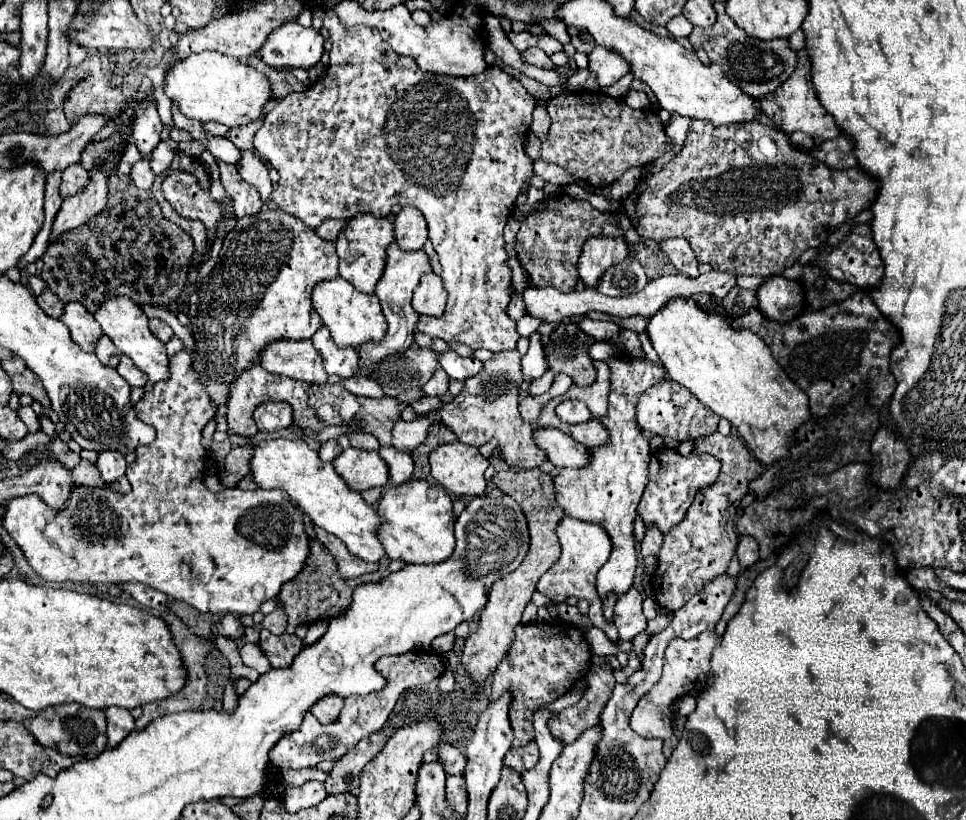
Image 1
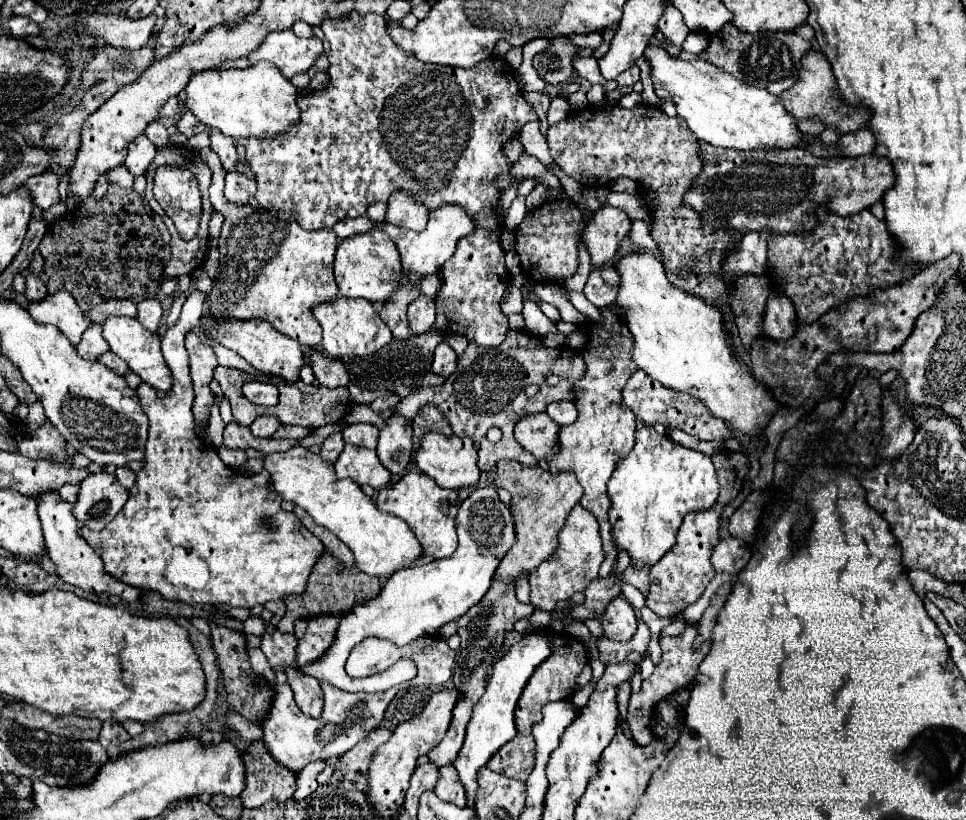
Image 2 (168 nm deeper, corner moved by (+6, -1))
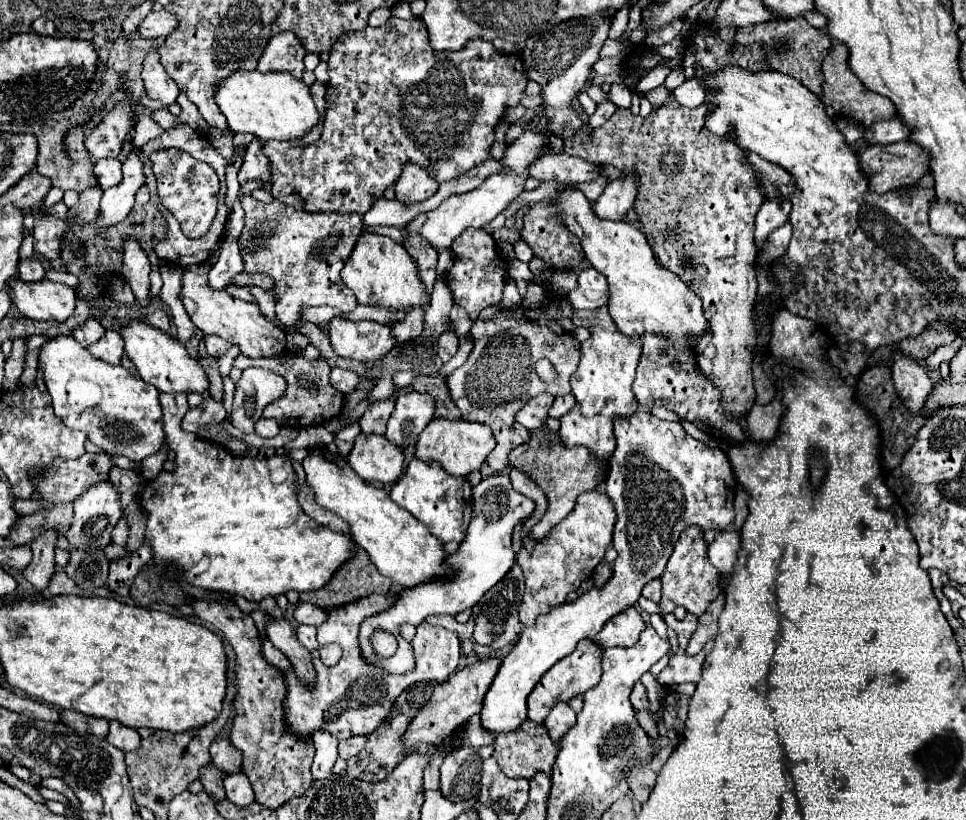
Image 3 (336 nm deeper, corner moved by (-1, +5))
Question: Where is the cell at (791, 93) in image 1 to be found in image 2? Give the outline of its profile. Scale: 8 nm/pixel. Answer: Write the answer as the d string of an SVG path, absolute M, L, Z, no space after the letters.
M810 49L804 57L802 57L802 69L800 69L800 79L796 81L796 85L788 91L784 91L780 95L780 99L784 101L784 107L788 107L788 111L798 119L806 119L806 117L816 117L820 119L826 127L834 127L840 135L844 133L852 133L856 129L862 129L868 125L870 121L870 111L866 107L858 107L858 105L852 105L852 113L846 113L846 115L840 115L838 111L840 109L846 109L846 105L842 105L844 101L838 97L836 93L836 79L834 79L834 73L830 69L830 63L826 59L824 53L820 51L814 51Z

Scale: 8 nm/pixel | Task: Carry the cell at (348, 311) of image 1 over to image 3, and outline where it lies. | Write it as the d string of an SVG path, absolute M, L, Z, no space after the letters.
M345 317L331 319L329 337L337 355L357 361L373 361L389 353L395 345L389 325L377 321L349 321Z

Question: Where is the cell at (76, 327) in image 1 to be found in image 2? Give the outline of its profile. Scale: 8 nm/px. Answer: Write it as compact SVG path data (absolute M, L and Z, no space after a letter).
M58 291L46 295L40 301L30 301L26 305L26 311L36 323L54 325L56 329L60 329L72 345L78 345L84 329L90 327L90 321L86 321L84 313L68 291Z

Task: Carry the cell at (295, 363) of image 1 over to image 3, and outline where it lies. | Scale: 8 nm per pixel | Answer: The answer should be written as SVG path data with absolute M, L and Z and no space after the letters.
M211 263L191 265L183 273L183 289L181 289L181 301L195 323L195 327L203 333L211 333L217 337L223 337L231 341L233 345L239 345L241 353L251 359L261 357L275 357L285 353L285 331L277 325L273 325L255 303L247 303L241 299L235 299L227 295L225 291L213 291L207 287L207 273L211 269Z

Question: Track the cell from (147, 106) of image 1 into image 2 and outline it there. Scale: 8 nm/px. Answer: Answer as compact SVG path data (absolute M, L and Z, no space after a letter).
M140 135L140 137L136 137L136 139L130 143L130 147L128 147L128 157L126 157L126 161L124 161L124 167L126 167L134 177L144 175L148 163L154 159L154 155L156 155L154 143L150 143L144 135Z

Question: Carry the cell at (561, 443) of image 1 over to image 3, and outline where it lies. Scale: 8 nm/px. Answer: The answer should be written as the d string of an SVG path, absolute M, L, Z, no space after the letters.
M539 395L533 397L519 413L517 413L517 421L527 429L527 431L541 431L545 427L547 421L547 411L553 403L553 395Z

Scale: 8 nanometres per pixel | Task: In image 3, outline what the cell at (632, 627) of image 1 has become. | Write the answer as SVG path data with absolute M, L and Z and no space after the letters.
M629 607L627 611L615 615L615 619L609 619L595 641L601 649L631 647L639 641L639 635L645 627L647 623L643 621L641 613L635 607Z

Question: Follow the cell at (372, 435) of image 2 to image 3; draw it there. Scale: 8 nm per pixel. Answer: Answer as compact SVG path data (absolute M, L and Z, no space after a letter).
M385 399L385 401L377 401L375 405L371 405L363 417L359 419L359 427L365 435L385 435L385 423L393 411L395 403Z

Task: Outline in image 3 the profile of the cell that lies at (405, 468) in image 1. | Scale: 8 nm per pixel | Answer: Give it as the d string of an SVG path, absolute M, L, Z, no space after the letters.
M409 391L395 401L395 411L387 421L385 437L403 451L407 447L415 447L421 431L433 419L433 413L435 407L431 395Z

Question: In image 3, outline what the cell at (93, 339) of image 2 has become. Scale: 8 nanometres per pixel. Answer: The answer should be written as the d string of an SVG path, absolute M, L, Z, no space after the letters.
M87 319L81 327L77 327L73 333L75 341L83 347L89 347L91 343L97 343L105 335L105 327L97 319Z

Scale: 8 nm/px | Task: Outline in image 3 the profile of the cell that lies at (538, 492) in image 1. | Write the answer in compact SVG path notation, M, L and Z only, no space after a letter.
M549 429L533 431L529 443L519 445L517 449L511 451L509 463L517 471L527 473L531 477L531 481L535 481L535 485L541 487L543 493L545 493L545 497L547 497L547 513L543 515L543 519L537 525L533 525L529 529L529 539L533 539L535 543L543 541L543 537L547 537L551 533L551 529L557 523L561 523L573 511L575 499L581 493L599 487L607 479L607 467L603 467L605 465L603 461L593 459L591 453L585 447L565 449L561 445L559 437L553 435L553 433L549 433Z

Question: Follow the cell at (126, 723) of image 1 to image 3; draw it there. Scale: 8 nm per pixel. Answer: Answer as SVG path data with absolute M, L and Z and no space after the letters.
M111 721L107 741L111 745L115 745L117 749L121 749L121 751L131 751L131 749L137 749L139 747L141 735L135 729L129 729L129 727L123 727L121 723Z

